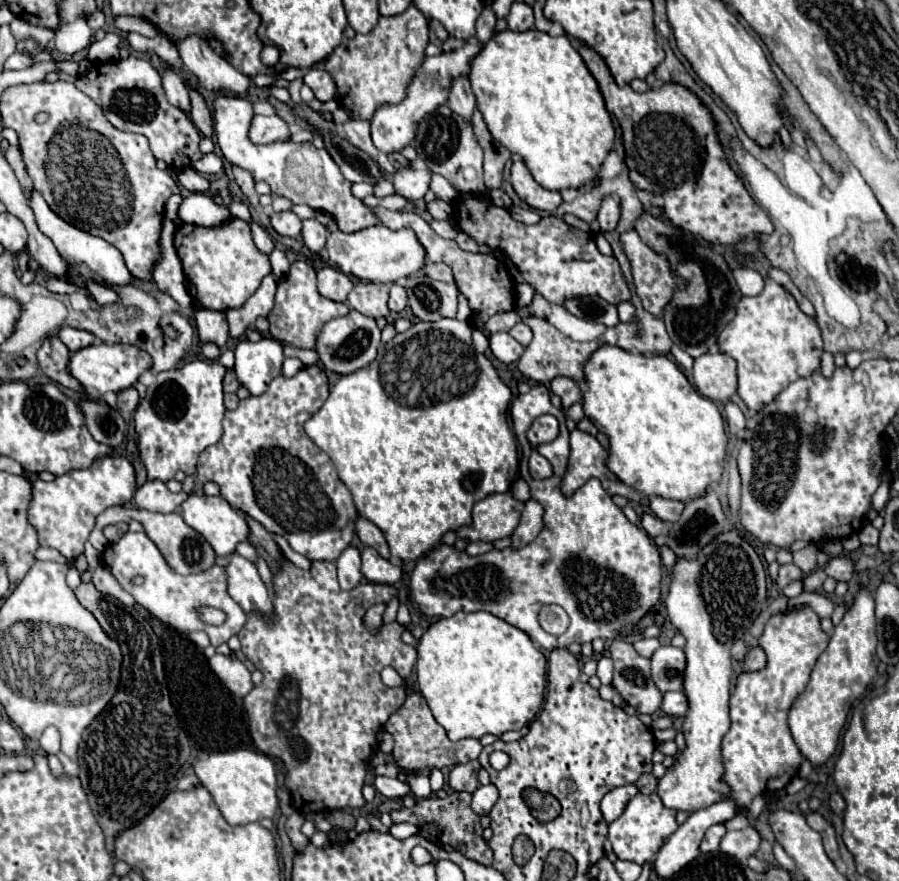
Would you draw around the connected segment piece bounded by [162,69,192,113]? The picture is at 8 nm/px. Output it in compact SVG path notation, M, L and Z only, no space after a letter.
M166 69L162 73L162 79L164 79L164 89L166 89L166 95L168 95L168 101L182 109L184 113L190 113L190 95L188 95L188 89L182 81L182 77L174 71L174 69Z

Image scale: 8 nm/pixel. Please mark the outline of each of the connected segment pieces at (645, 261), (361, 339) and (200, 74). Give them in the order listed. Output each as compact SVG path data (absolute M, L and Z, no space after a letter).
M636 231L622 233L622 243L624 251L632 263L632 273L634 273L634 283L636 291L644 303L644 307L652 315L660 315L664 311L664 303L672 297L674 287L682 287L684 281L674 277L668 261L654 253L648 245L642 243Z
M350 309L348 315L334 317L332 321L328 321L322 327L322 331L318 335L316 351L320 355L320 363L324 369L346 375L346 373L354 373L362 367L366 367L368 363L372 363L378 347L380 347L380 329L378 329L376 321L372 317L366 317L366 315Z
M192 35L192 37L184 39L184 41L180 41L176 47L178 47L178 53L180 53L180 57L182 57L186 69L192 71L192 73L198 77L198 83L200 83L204 89L208 89L208 91L232 91L232 93L236 93L236 95L244 95L244 93L248 91L248 87L250 87L250 77L238 73L224 57L216 55L216 53L212 51L212 47L210 47L204 39L196 39L196 37Z

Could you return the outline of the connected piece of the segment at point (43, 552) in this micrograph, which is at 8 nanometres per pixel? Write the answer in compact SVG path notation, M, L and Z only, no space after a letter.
M40 547L35 554L37 560L51 560L51 561L60 561L61 563L66 563L68 567L74 566L74 562L66 559L62 556L56 549L47 547Z

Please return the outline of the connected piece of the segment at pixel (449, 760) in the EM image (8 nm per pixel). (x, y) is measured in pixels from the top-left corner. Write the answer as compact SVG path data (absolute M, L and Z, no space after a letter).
M384 669L382 671L382 681L388 687L404 687L406 689L406 701L404 705L390 715L390 719L386 721L384 729L388 733L392 733L394 737L394 759L398 761L398 765L410 767L410 769L420 769L420 767L452 767L452 765L460 765L460 763L468 763L472 759L478 759L480 755L480 741L478 739L460 739L460 741L450 741L446 737L446 731L436 723L436 719L432 717L424 697L416 691L412 691L406 681L392 669Z

